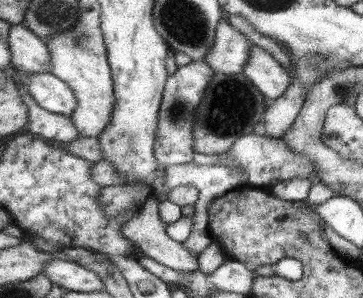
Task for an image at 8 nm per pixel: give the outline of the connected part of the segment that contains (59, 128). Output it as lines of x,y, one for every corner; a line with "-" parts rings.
20,87
20,91
30,110
29,132
59,144
73,142
82,137
72,117
45,110
32,98
27,87

